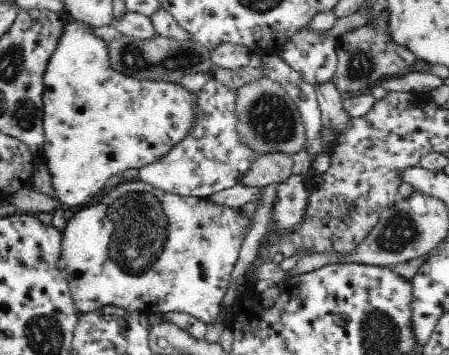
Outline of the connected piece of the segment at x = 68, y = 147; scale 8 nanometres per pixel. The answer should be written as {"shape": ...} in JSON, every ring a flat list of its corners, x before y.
{"shape":[[78,20,65,24,58,45,46,66,43,82,43,128,45,145,42,154,48,165,52,188,61,205,91,204,112,175,128,169,140,169,156,163,180,143,197,120,197,91,186,89,178,81,134,79,110,66,106,42,94,36,88,25]]}

